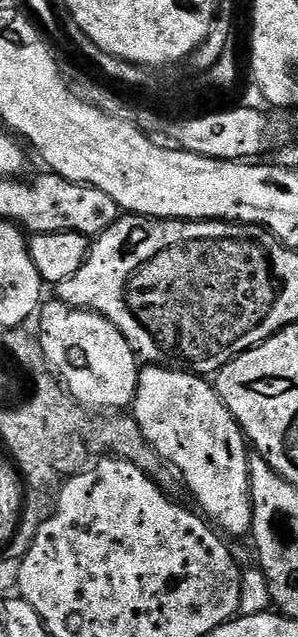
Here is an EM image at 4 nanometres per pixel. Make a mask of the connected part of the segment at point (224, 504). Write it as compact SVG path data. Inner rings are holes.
M144 364L139 370L133 416L145 439L164 462L171 467L176 465L183 472L196 503L200 505L198 508L224 534L232 533L235 537L250 534L253 511L249 442L235 422L235 416L215 392L214 384L197 373Z

